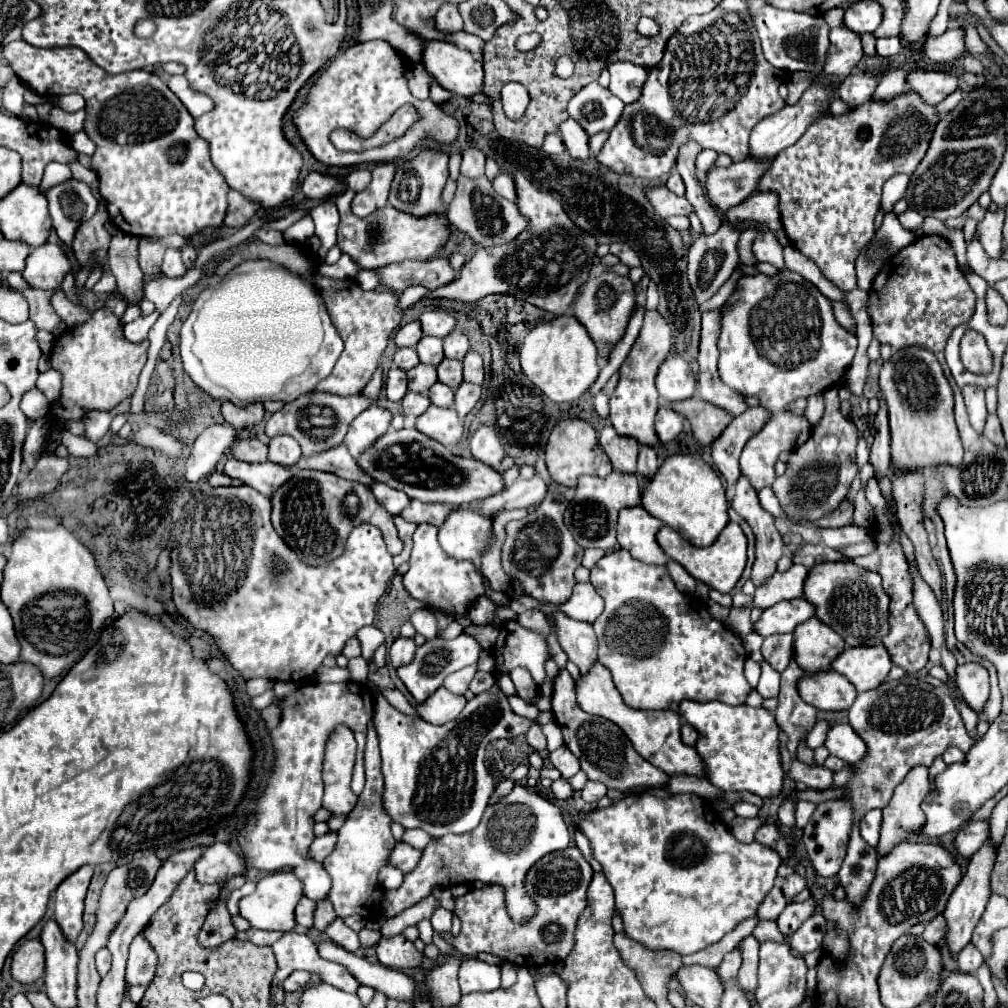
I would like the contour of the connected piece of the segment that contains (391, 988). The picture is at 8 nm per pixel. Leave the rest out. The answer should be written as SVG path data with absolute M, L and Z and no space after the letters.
M329 941L319 943L319 955L329 961L337 961L345 965L361 985L369 985L381 993L385 993L391 999L403 999L403 1001L413 1001L415 999L415 989L413 989L413 977L387 969L379 963L367 963L361 957L355 957L353 953L345 951L339 945L333 945Z

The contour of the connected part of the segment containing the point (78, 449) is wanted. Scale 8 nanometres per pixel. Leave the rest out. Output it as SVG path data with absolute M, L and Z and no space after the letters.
M63 431L61 443L67 447L67 451L71 453L71 457L93 457L97 453L97 445L83 439L83 437L75 437L69 431Z

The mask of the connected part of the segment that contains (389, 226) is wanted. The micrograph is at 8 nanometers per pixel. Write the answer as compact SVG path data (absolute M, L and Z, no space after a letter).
M347 189L335 201L341 215L337 243L341 251L349 253L351 259L359 263L363 269L373 269L405 259L429 259L431 255L439 253L451 237L447 213L441 213L441 217L415 217L411 213L403 213L399 209L393 209L391 205L385 205L383 209L359 219L357 215L351 213L351 199L353 191Z

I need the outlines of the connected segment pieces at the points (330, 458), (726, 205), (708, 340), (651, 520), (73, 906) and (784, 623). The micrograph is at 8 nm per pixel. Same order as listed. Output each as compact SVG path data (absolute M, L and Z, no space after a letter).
M339 445L337 449L327 449L325 453L319 453L317 457L301 457L297 465L291 465L287 469L319 469L335 473L349 481L359 481L369 485L371 479L355 465L355 459L351 459L345 445Z
M749 157L732 163L727 169L709 169L707 171L707 199L709 203L725 215L731 207L745 201L757 187L757 181L765 173L769 163L757 165Z
M719 309L703 313L701 341L699 341L699 355L697 355L697 363L699 363L697 397L715 407L725 409L727 413L731 413L731 417L737 417L747 409L747 405L743 401L743 395L729 389L719 379L719 373L717 373L717 359L719 359L717 339L719 339L719 329L721 329L719 321L721 321Z
M641 505L621 509L617 521L617 543L643 563L665 565L669 557L659 549L655 537L661 527L663 523L657 517L651 517Z
M85 865L69 875L55 891L55 921L61 925L65 937L75 941L83 929L83 899L93 875L93 867Z
M803 597L781 601L763 611L761 619L755 623L755 631L763 637L773 633L791 633L797 625L811 619L813 615L815 615L815 607Z

